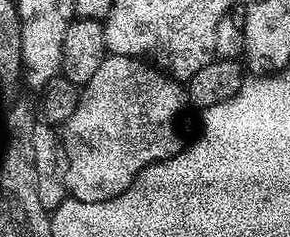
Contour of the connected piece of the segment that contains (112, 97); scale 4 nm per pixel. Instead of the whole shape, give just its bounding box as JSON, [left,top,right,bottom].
[61,56,185,203]

